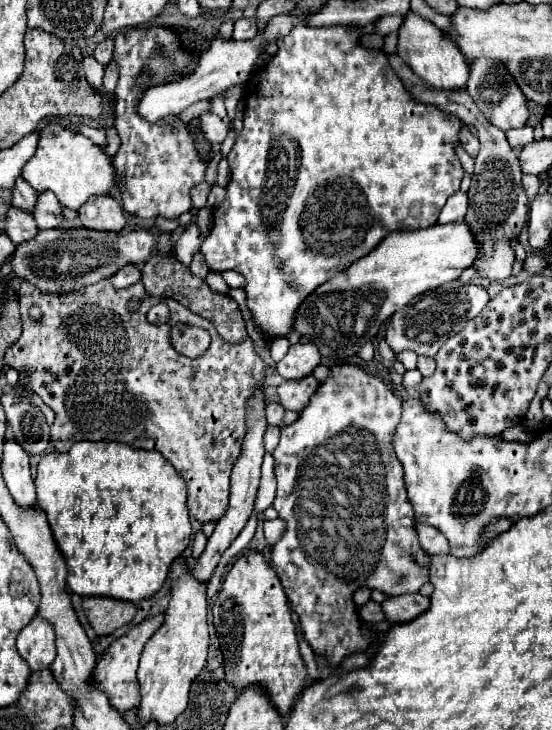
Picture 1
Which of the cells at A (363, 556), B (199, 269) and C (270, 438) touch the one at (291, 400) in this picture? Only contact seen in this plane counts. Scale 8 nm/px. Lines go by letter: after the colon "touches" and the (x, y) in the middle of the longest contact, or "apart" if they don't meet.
A: touches (310, 398)
B: apart
C: apart

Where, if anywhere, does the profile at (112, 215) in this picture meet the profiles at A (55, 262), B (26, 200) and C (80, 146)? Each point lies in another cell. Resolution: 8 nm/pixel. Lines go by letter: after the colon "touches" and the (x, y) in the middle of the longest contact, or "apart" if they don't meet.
A: touches (104, 230)
B: apart
C: touches (93, 195)

